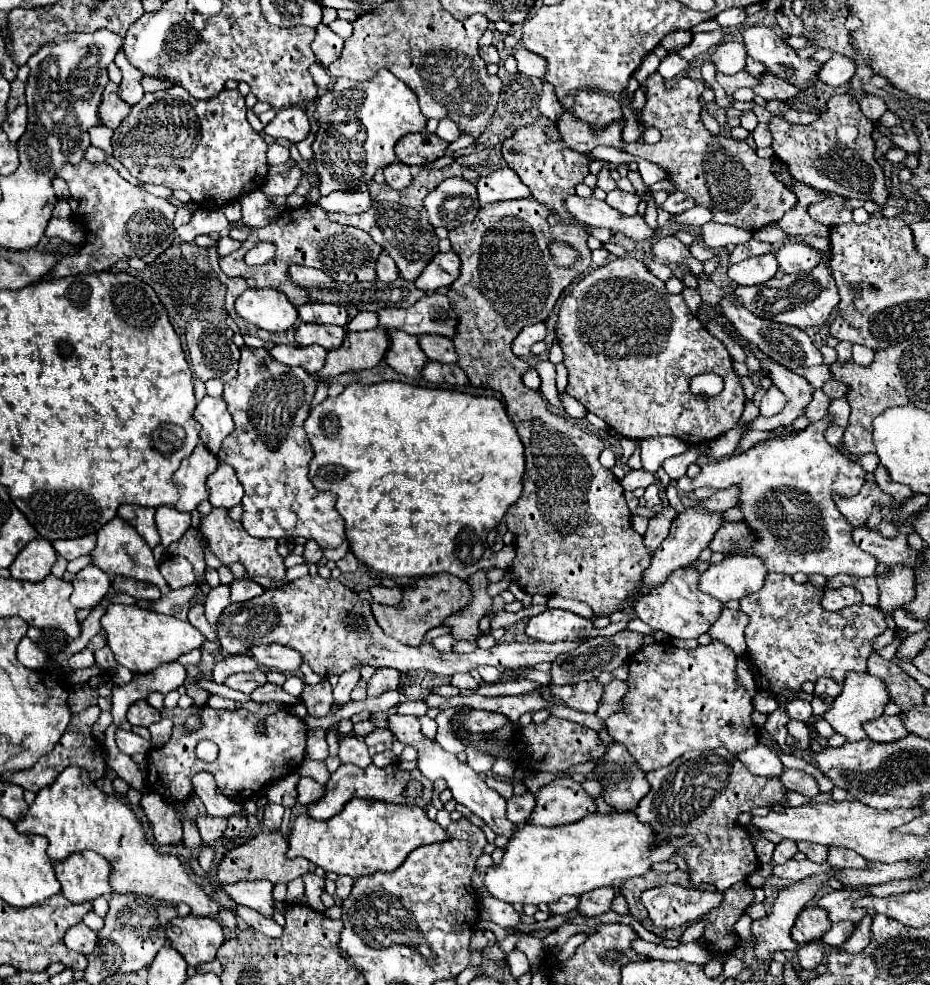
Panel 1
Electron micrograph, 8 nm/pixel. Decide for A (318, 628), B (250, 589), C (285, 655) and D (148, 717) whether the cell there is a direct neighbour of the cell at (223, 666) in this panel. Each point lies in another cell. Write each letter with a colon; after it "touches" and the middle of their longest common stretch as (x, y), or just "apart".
A: touches (236, 654)
B: apart
C: touches (254, 658)
D: apart

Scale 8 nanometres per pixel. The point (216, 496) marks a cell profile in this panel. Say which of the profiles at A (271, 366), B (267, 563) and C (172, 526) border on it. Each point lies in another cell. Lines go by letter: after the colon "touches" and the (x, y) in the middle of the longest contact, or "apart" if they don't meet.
A: touches (237, 478)
B: touches (220, 507)
C: apart

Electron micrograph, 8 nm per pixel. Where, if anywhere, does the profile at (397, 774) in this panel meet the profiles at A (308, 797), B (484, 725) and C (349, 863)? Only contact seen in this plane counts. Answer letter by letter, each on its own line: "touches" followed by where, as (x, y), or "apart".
A: touches (320, 798)
B: apart
C: touches (366, 799)

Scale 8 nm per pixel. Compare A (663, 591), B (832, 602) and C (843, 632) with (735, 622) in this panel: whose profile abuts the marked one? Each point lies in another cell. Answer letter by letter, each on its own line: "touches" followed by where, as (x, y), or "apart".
A: touches (716, 620)
B: apart
C: touches (745, 629)

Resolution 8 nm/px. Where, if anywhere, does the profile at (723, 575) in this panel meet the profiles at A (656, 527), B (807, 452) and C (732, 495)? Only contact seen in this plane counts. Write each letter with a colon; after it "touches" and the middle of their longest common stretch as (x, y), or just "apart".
A: apart
B: touches (761, 558)
C: apart

